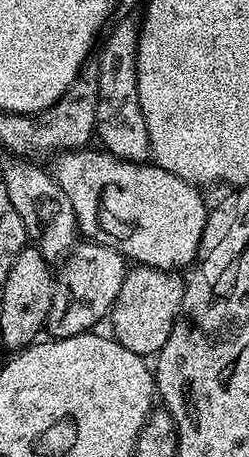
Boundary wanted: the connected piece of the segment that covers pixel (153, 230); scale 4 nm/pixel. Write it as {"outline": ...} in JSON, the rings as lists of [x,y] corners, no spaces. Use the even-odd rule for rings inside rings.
{"outline":[[[86,146],[65,150],[56,157],[51,175],[71,202],[80,235],[86,241],[111,246],[134,265],[158,268],[164,272],[188,269],[196,261],[203,238],[203,226],[209,217],[209,208],[194,185],[183,178],[158,168],[152,162],[134,162],[113,156],[110,152]]]}

